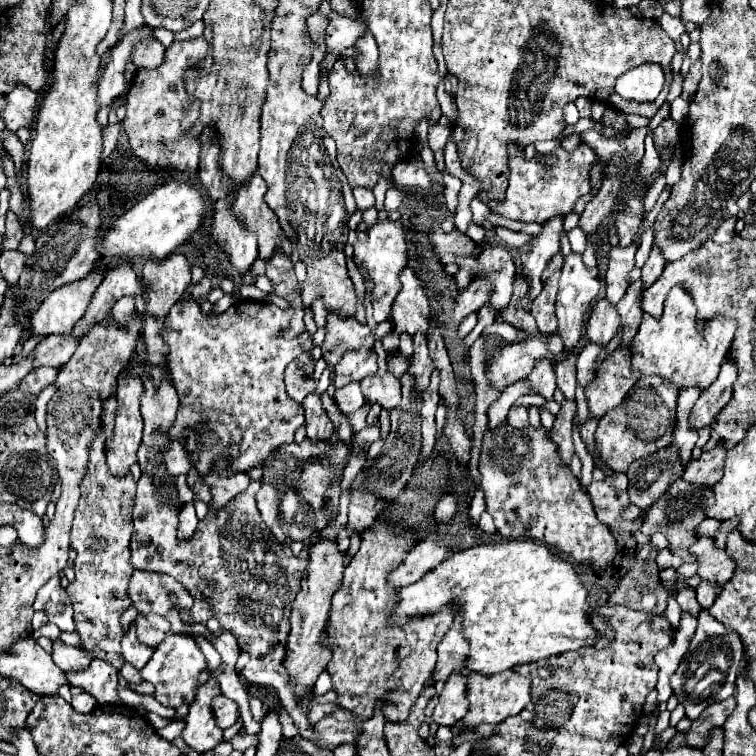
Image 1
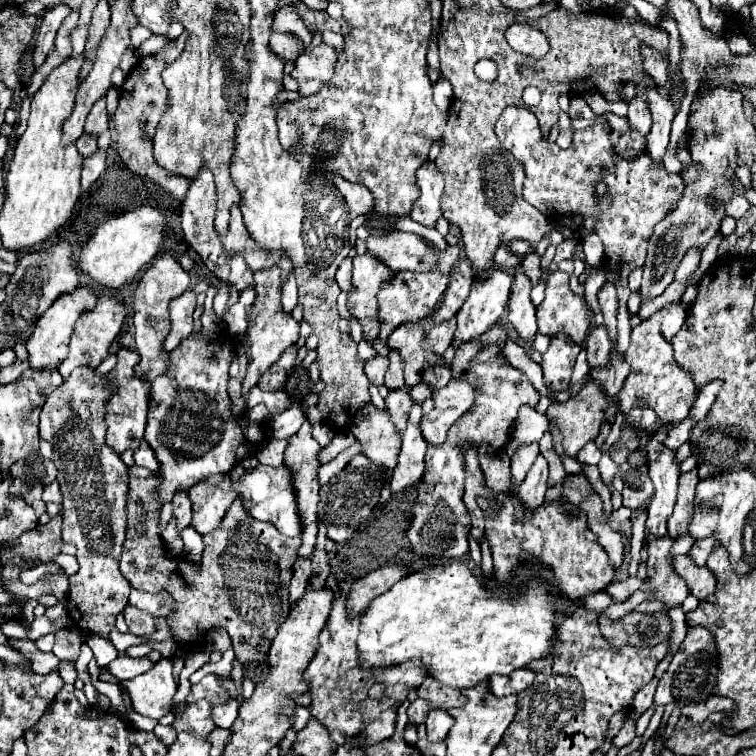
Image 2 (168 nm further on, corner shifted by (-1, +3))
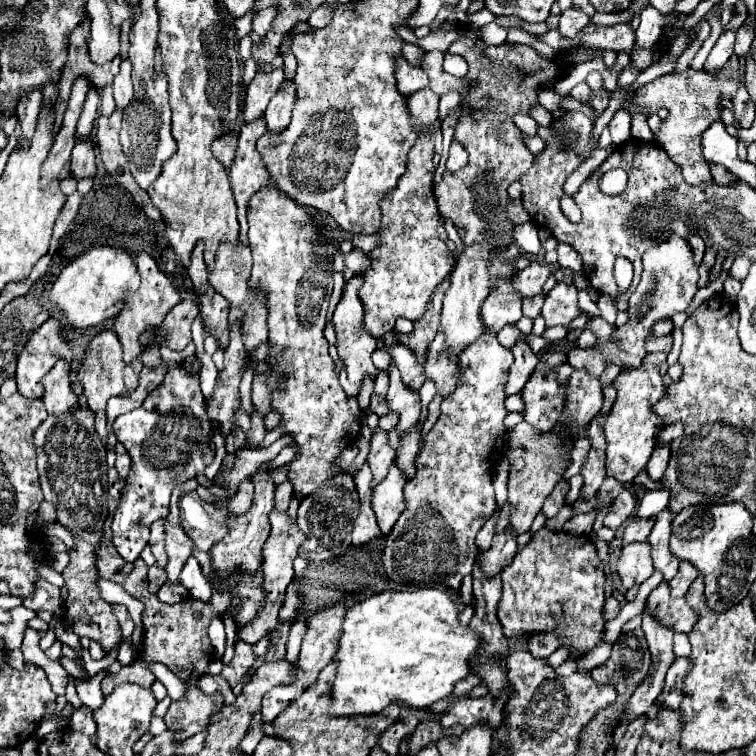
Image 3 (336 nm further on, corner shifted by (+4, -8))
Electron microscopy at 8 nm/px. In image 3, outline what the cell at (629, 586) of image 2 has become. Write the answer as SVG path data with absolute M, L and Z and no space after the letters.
M603 632L601 642L579 660L577 672L592 671L594 668L602 665L611 655L612 648L612 644L605 642Z

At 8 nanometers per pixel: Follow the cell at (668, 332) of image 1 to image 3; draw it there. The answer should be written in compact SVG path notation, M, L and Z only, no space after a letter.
M663 352L648 354L643 368L623 370L613 382L617 390L617 400L605 422L605 438L607 438L605 468L607 468L607 476L613 476L619 482L633 482L635 476L645 468L647 460L651 458L655 436L661 430L659 416L651 414L651 406L665 396L665 384L659 373L659 367L664 361L666 361L666 354Z

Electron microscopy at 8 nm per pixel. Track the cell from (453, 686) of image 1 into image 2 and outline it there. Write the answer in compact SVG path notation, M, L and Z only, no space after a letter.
M440 707L430 709L428 719L426 719L428 741L432 741L432 743L442 741L448 735L448 731L450 731L452 725L454 725L454 719L452 719L452 715L446 709L440 709Z

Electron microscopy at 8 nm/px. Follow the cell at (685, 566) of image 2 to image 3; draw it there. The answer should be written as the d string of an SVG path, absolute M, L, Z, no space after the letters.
M659 584L645 602L645 610L659 620L663 626L671 628L673 632L689 634L695 624L695 612L687 608L685 598L673 600L669 592L669 584Z

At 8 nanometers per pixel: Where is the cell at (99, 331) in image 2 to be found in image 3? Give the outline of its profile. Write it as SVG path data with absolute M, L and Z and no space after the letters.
M65 362L53 366L53 370L43 378L43 404L49 416L59 416L71 408L77 408L77 396L71 390L71 374L65 372Z

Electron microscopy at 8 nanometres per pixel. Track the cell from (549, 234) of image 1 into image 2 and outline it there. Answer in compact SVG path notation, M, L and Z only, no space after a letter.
M518 263L514 267L514 283L512 283L512 293L508 301L508 321L516 327L520 337L528 343L532 343L532 337L538 331L536 307L530 299L530 289L532 289L532 281L524 273L522 263Z

